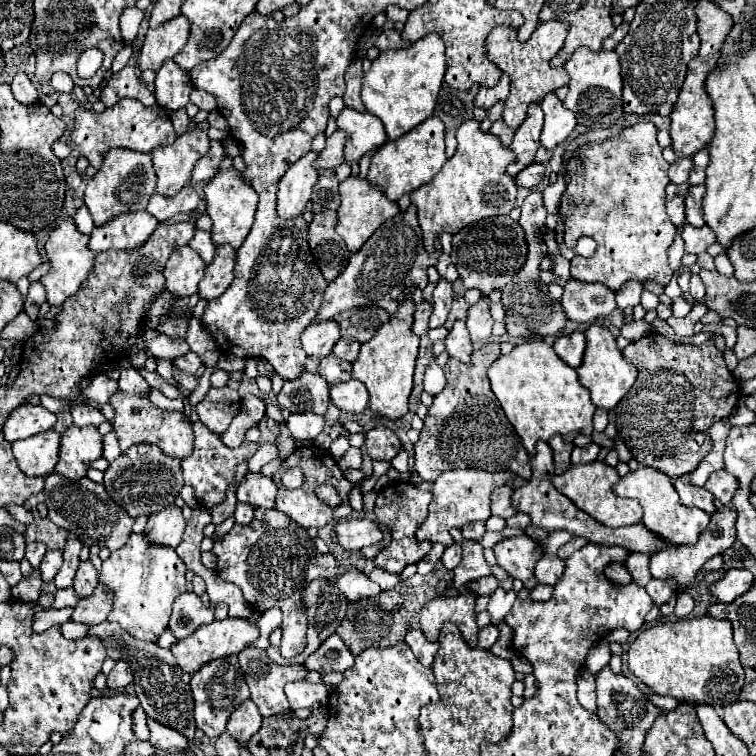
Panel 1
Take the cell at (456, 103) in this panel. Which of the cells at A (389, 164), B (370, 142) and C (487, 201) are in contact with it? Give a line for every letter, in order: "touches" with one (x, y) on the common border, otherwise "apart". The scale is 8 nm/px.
A: touches (443, 134)
B: apart
C: touches (456, 138)

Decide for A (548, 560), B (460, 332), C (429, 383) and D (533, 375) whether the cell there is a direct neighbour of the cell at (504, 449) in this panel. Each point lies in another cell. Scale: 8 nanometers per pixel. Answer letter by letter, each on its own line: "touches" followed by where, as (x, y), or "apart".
A: apart
B: touches (463, 361)
C: touches (445, 382)
D: touches (502, 408)

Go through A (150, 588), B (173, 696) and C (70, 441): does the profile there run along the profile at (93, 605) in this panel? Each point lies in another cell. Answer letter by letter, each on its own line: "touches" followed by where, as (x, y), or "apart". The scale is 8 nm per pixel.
A: touches (110, 599)
B: touches (98, 624)
C: apart

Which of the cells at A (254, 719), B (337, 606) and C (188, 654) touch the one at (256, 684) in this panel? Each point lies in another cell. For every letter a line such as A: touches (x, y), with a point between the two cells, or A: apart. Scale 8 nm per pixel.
A: touches (256, 707)
B: touches (281, 663)
C: touches (244, 648)

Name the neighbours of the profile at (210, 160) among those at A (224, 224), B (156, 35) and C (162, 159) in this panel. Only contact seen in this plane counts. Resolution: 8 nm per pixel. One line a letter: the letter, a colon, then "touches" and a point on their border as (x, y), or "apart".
A: touches (212, 178)
B: apart
C: touches (198, 159)

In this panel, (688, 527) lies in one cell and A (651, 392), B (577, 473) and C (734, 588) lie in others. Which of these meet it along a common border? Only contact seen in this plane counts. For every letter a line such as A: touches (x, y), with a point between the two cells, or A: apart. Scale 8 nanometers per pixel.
A: touches (658, 470)
B: touches (629, 498)
C: apart

